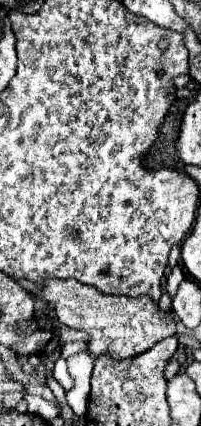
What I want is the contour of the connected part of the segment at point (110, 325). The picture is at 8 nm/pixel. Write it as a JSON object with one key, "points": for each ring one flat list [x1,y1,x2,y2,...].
{"points":[[46,280,40,284,42,292,38,298,44,302,52,302,56,316,62,324,88,332,88,352,98,358,102,354,112,356,116,360,134,358,146,350,150,350,158,340,176,334,176,322,170,312,162,312,158,304,154,304,148,296,128,298,128,296,112,296,96,290,94,286,86,286,78,280]]}

